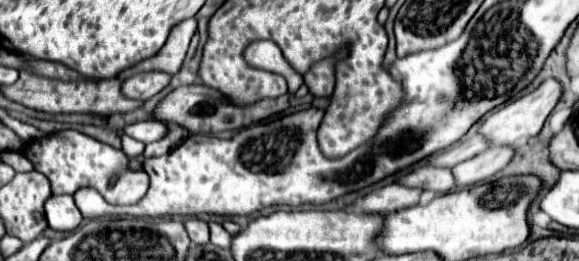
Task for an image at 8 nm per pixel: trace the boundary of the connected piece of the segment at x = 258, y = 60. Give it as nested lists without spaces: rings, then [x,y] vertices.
[[[256,40],[256,42],[248,44],[246,50],[244,50],[244,60],[254,68],[268,70],[268,72],[284,76],[286,82],[288,82],[290,94],[294,94],[302,84],[302,74],[296,72],[286,62],[286,58],[282,56],[280,48],[272,40]]]

